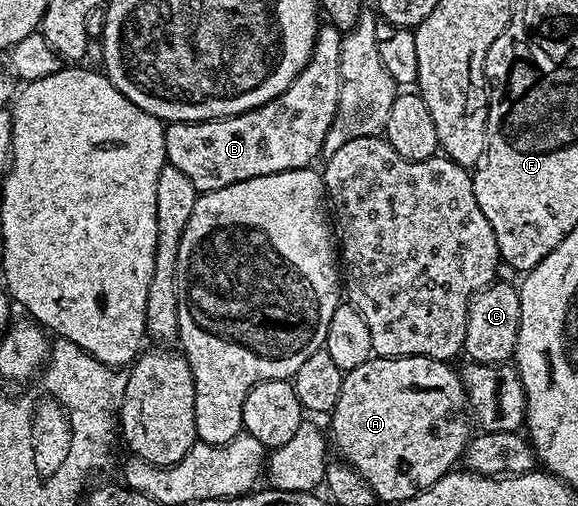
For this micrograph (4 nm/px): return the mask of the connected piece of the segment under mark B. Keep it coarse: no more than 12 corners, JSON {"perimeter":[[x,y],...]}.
{"perimeter":[[342,32],[238,116],[165,124],[200,194],[307,168],[337,117]]}

